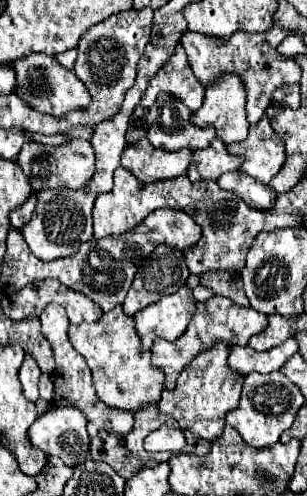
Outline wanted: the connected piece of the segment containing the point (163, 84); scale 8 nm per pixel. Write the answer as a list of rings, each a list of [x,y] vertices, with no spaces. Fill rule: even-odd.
[[[180,43],[176,45],[174,55],[164,63],[164,67],[148,83],[148,89],[146,89],[140,105],[146,109],[152,107],[158,93],[170,93],[170,95],[178,97],[184,105],[188,105],[188,109],[192,113],[196,109],[200,109],[200,105],[204,101],[204,87],[194,77],[190,63],[186,59],[184,47]]]

